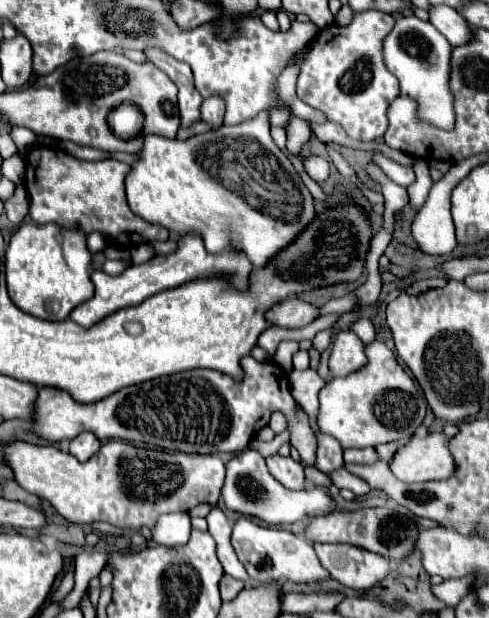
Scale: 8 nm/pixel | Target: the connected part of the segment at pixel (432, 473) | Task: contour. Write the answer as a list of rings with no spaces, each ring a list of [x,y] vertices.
[[[444,432],[414,436],[394,454],[390,462],[392,474],[408,484],[452,478],[458,464],[448,448],[448,442],[450,438]]]

